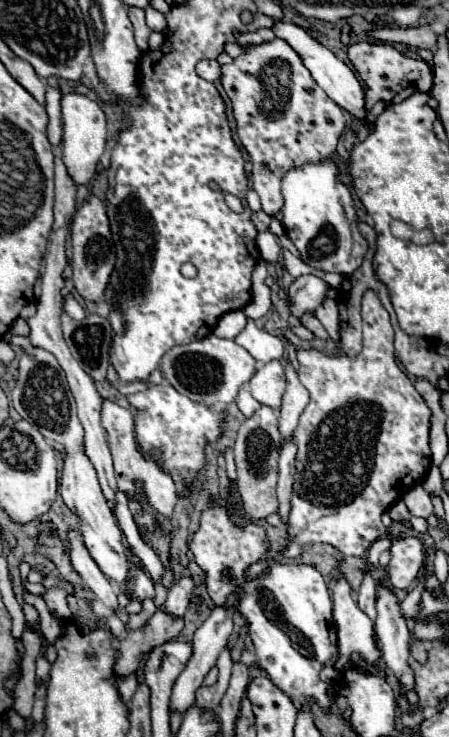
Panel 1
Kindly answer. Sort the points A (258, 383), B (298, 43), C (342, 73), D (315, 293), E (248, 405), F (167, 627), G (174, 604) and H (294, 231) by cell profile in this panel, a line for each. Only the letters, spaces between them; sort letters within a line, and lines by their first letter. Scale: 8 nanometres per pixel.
A
B C
D
E
F
G
H

